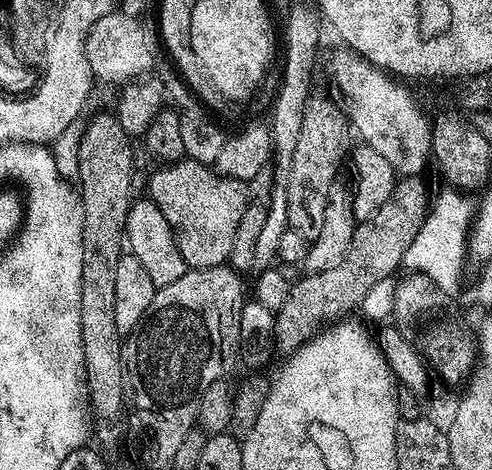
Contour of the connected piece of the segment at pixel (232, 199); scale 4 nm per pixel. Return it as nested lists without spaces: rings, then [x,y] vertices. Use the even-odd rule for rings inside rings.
[[[187,156],[176,162],[160,164],[148,178],[147,197],[162,212],[176,237],[182,260],[193,270],[205,270],[223,266],[230,256],[230,244],[234,244],[234,232],[238,232],[238,220],[248,207],[248,187],[237,178],[228,178],[207,162],[196,162]]]

